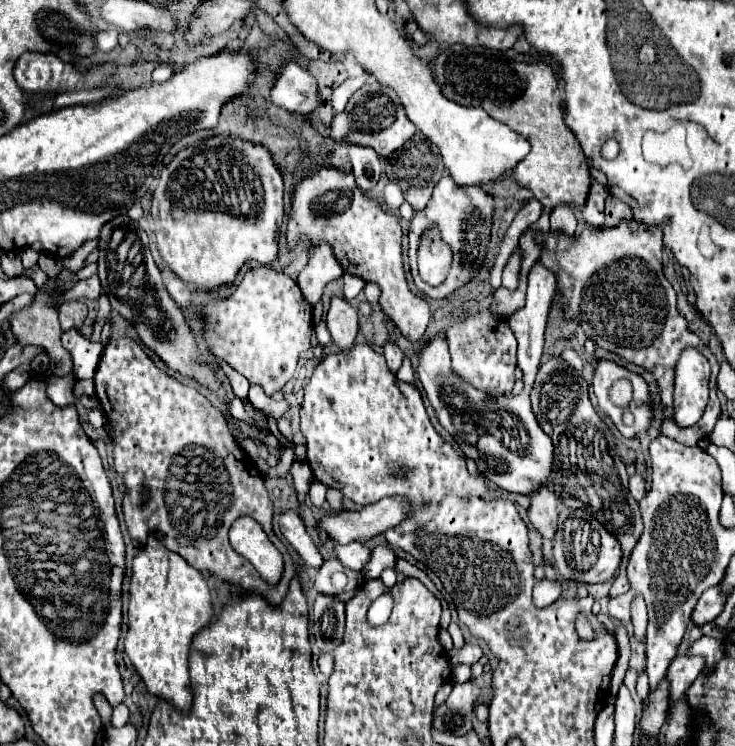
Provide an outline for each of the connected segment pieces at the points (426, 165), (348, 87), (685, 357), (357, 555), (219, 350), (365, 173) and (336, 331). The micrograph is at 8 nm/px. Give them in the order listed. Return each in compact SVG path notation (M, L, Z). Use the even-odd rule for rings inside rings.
M416 132L414 138L410 142L406 142L402 146L402 150L396 150L386 162L386 176L390 180L398 180L398 184L400 184L400 188L404 192L404 198L414 206L414 210L426 208L434 186L442 178L442 172L444 172L442 156L432 148L430 140L424 138L420 132Z
M362 74L362 76L356 76L356 78L348 78L344 84L340 84L340 86L334 90L332 100L330 100L334 112L336 112L336 114L342 112L342 110L346 108L348 100L350 100L350 96L352 96L358 88L362 88L366 82L368 82L368 74Z
M696 348L682 350L674 366L674 404L706 404L710 364Z
M350 542L350 544L346 544L346 546L338 546L338 544L336 544L336 554L338 554L338 560L340 560L342 564L346 564L348 568L360 572L360 570L366 566L366 562L370 560L372 550L370 550L368 546L364 546L364 544Z
M272 268L248 270L236 292L228 300L212 300L206 314L204 338L216 358L246 376L250 384L262 386L268 396L292 378L300 352L310 348L312 306L302 298L296 281Z
M350 144L348 146L348 158L352 162L358 186L364 192L370 192L378 184L378 180L382 176L378 154L372 148L368 148L368 146L354 146L354 144Z
M332 296L330 308L326 312L328 330L332 334L332 340L338 344L340 350L348 350L354 346L356 334L358 334L358 310L346 302L344 298Z

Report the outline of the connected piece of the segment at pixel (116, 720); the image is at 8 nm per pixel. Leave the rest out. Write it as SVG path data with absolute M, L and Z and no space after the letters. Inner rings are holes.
M120 704L120 706L116 706L116 708L112 710L112 726L120 728L120 726L124 726L128 720L130 720L130 714L128 714L128 708L126 708L124 704Z

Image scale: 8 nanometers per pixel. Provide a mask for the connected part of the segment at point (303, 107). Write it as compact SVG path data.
M288 62L272 88L272 102L288 112L312 116L320 106L318 82L296 62Z

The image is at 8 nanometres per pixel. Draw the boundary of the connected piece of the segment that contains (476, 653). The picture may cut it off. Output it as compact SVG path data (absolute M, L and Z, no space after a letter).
M466 642L462 648L452 648L448 654L452 664L474 664L480 660L482 648L476 642Z

